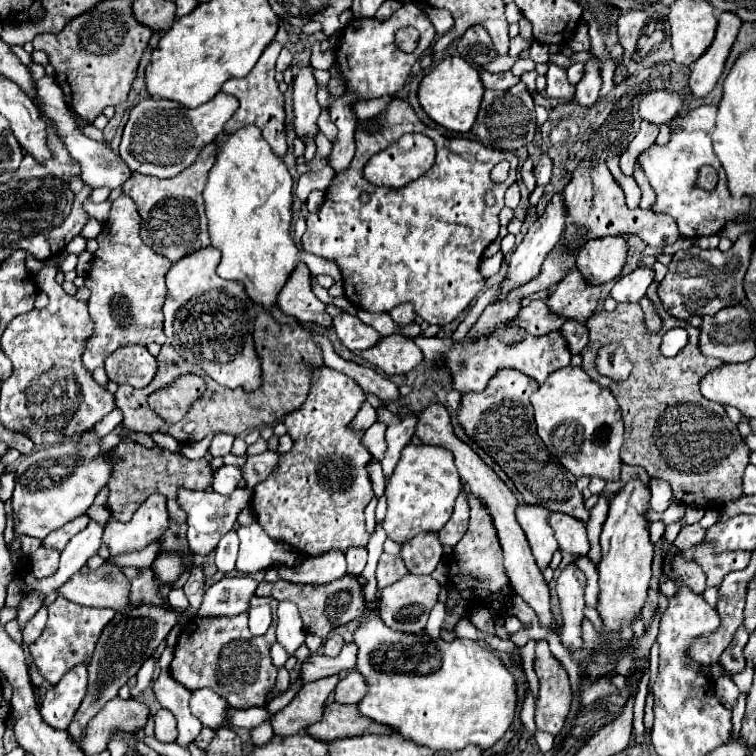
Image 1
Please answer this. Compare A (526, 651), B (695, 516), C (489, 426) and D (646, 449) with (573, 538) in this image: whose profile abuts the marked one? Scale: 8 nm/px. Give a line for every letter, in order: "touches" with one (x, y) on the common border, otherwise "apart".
A: apart
B: apart
C: touches (570, 516)
D: apart

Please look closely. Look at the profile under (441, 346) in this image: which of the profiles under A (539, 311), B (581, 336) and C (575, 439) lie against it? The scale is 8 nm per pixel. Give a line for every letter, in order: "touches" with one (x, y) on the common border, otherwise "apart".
A: touches (530, 333)
B: touches (566, 342)
C: touches (553, 372)

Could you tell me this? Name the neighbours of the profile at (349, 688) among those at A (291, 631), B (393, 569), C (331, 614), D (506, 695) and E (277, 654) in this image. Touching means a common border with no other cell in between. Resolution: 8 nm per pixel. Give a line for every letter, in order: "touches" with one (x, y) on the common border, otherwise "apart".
A: apart
B: apart
C: apart
D: touches (365, 683)
E: apart

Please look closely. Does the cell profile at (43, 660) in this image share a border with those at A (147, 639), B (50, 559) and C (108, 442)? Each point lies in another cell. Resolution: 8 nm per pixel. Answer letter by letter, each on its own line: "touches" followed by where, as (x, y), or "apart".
A: touches (99, 636)
B: apart
C: apart

